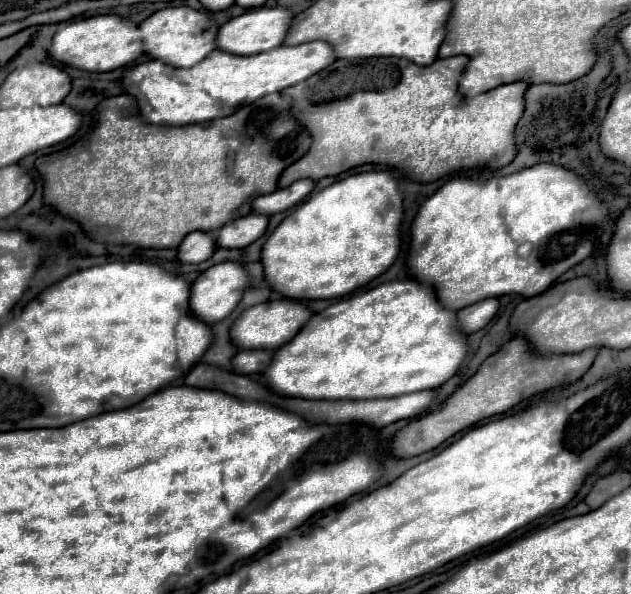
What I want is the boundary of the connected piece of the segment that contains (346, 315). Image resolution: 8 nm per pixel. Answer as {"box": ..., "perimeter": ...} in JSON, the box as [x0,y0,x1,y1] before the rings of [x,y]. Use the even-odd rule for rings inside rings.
{"box":[262,278,466,400],"perimeter":[[[404,278],[352,294],[314,314],[310,324],[306,324],[290,344],[274,352],[274,364],[270,364],[262,376],[278,394],[292,398],[374,400],[442,386],[456,374],[466,350],[466,336],[456,330],[456,312],[446,310],[430,286]]]}

